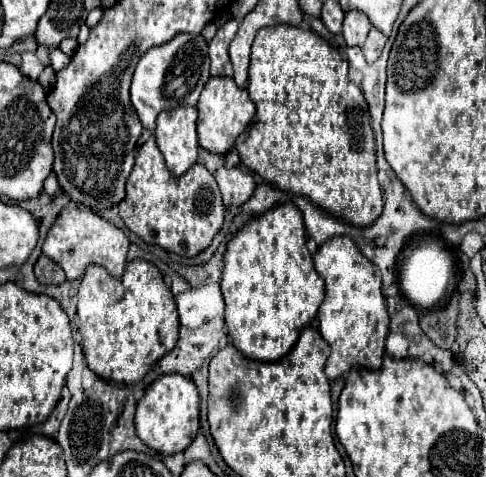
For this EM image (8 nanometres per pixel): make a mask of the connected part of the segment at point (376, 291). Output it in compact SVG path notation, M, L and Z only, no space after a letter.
M349 236L327 240L313 256L315 270L325 280L325 300L319 306L319 332L331 346L331 356L325 366L329 380L335 380L355 366L379 370L389 334L389 314L381 294L381 274L377 266L361 256Z

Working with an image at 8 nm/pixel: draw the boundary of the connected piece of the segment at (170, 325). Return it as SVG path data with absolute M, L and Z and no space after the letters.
M145 260L129 262L119 280L101 266L89 266L79 286L77 318L87 366L97 376L119 384L137 384L179 340L173 294L165 286L161 272Z

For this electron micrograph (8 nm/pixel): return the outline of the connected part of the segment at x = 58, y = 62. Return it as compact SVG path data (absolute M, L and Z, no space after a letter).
M56 48L51 52L50 59L51 67L55 70L55 72L58 72L68 66L71 58L66 54L63 54L59 48Z

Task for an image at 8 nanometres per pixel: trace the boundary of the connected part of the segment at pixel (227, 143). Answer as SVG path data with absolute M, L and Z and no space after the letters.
M217 76L211 78L201 96L199 96L199 120L197 120L197 132L199 132L199 144L201 148L213 152L213 154L227 154L237 136L247 128L251 118L255 116L255 104L251 102L249 94L245 88L239 88L231 78L227 76Z

